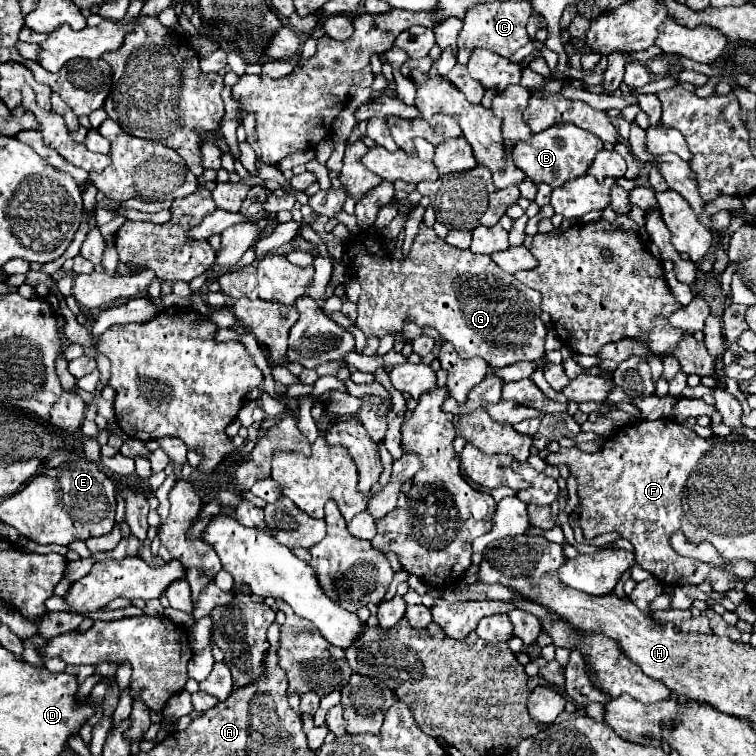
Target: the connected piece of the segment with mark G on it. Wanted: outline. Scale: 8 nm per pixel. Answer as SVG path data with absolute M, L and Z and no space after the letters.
M420 223L420 231L414 239L412 251L404 261L392 259L386 251L380 251L378 235L362 229L348 241L346 249L346 265L354 279L360 281L362 293L358 301L358 319L356 327L366 337L398 335L404 327L404 321L410 319L418 327L434 327L440 337L454 345L462 359L482 357L490 367L506 367L518 361L540 361L544 357L544 337L546 327L540 319L540 295L528 285L520 283L514 275L496 267L496 263L488 255L476 255L470 249L458 251L444 243L434 229Z

